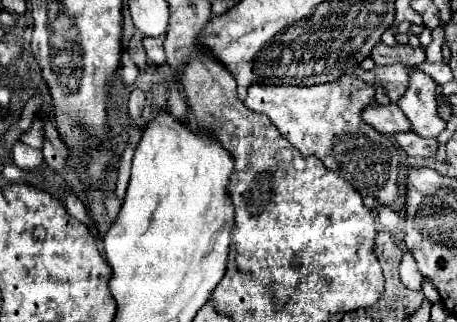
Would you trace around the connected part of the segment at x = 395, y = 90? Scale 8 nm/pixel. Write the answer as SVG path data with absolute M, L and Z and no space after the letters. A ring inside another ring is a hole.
M393 64L393 66L377 66L377 70L371 70L371 72L365 72L361 70L359 66L355 68L355 74L359 78L363 78L367 84L371 82L379 82L389 100L391 102L397 102L405 92L407 92L407 84L409 84L409 72L403 64Z

